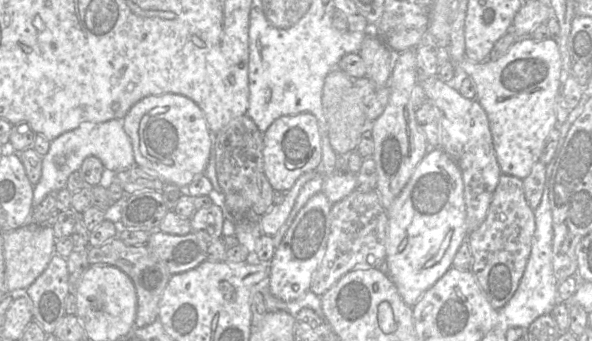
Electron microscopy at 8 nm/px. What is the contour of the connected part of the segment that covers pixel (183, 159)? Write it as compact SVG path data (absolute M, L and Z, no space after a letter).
M176 93L147 96L123 117L123 127L132 143L135 166L157 176L165 184L175 184L185 190L196 176L204 174L213 150L213 134L203 110L187 96Z

